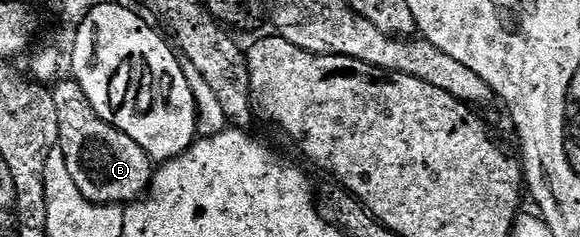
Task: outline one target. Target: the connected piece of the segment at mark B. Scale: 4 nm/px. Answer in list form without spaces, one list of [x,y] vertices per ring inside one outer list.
[[[61,81],[52,89],[58,120],[58,143],[68,173],[76,187],[80,187],[80,195],[97,205],[125,206],[139,200],[149,190],[154,175],[155,166],[150,157],[136,139],[128,139],[124,131],[96,115],[92,103],[88,103],[88,95],[84,95],[77,81]]]

